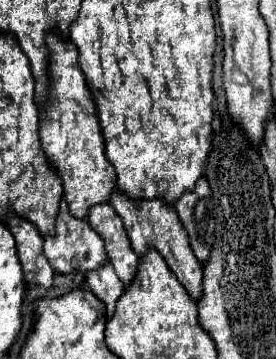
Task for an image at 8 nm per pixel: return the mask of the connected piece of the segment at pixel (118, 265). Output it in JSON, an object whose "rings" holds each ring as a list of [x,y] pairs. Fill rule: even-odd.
{"rings":[[[97,204],[89,208],[87,222],[103,238],[105,252],[109,256],[109,262],[115,266],[119,280],[125,286],[129,286],[129,282],[135,276],[139,256],[133,252],[129,244],[129,238],[127,238],[127,232],[123,228],[119,214],[113,210],[111,204]]]}

